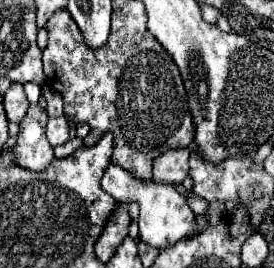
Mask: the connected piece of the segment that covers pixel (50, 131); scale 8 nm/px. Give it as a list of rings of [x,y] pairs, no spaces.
[[[64,115],[48,121],[46,139],[48,139],[48,143],[52,147],[58,147],[58,145],[62,145],[62,143],[66,143],[70,139],[70,125],[68,125],[68,119]]]

